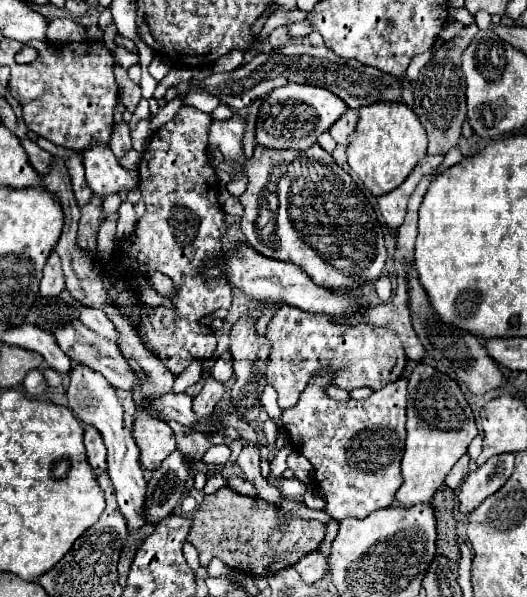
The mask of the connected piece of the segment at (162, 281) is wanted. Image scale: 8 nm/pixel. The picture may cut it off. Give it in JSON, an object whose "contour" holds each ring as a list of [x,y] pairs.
{"contour":[[[150,272],[149,275],[154,288],[159,294],[170,295],[176,292],[171,279],[167,276],[160,272]]]}

